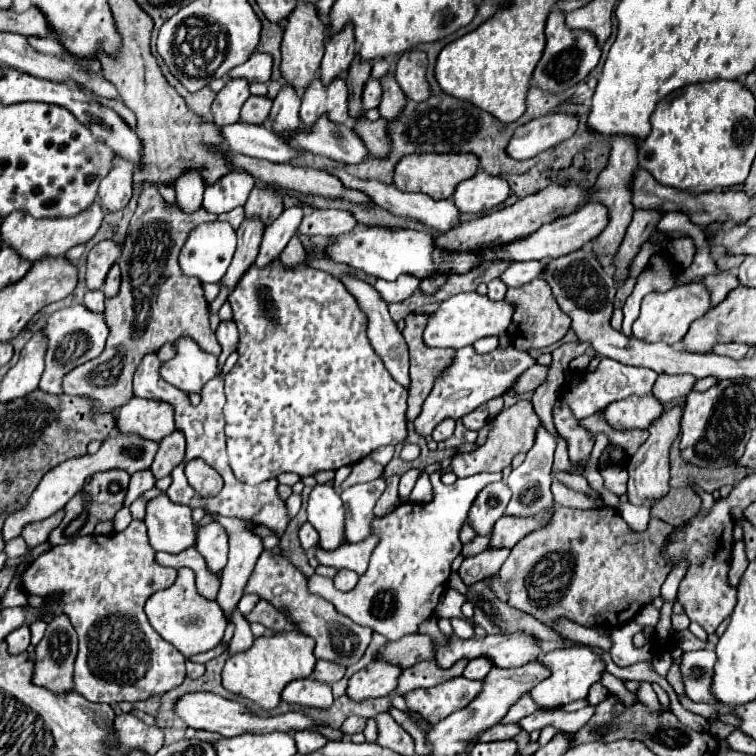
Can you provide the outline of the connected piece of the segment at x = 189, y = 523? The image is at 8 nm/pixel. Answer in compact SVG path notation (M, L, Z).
M160 493L146 503L144 523L150 545L156 551L180 553L196 541L192 509L170 501L166 493Z

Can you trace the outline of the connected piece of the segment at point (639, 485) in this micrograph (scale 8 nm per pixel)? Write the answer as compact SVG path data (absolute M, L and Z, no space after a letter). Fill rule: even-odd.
M684 403L682 405L674 405L666 411L662 411L662 415L656 419L656 423L652 423L648 427L648 433L650 437L640 445L640 449L632 455L630 463L628 463L628 475L630 475L630 481L628 481L628 499L630 503L634 505L644 505L644 499L652 499L652 503L656 499L660 499L662 495L668 493L670 485L668 485L668 453L670 453L670 445L676 441L678 433L680 433L680 419L684 415Z

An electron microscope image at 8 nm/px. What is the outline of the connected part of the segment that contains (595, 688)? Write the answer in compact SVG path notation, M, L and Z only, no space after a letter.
M597 682L592 685L588 694L588 703L589 705L598 705L602 701L604 701L609 695L609 691L600 683Z

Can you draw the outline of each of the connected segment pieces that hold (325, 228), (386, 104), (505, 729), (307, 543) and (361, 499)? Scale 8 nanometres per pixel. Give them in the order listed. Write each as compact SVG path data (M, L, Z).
M318 209L310 215L304 215L298 233L304 235L334 235L340 237L352 231L358 225L352 211L346 209Z
M390 73L380 77L380 85L382 85L382 101L378 105L378 111L384 119L392 119L392 117L396 117L396 113L400 113L400 107L404 107L406 95L400 89L400 85L396 83L394 75L390 75Z
M498 723L496 727L490 727L480 735L480 741L500 741L500 739L514 739L520 733L520 725L502 725Z
M304 523L302 527L300 527L300 543L302 543L302 547L308 551L312 545L316 545L318 543L318 533L316 533L316 529L310 525L310 523Z
M374 479L368 483L356 483L340 493L346 507L346 539L350 543L360 543L368 537L368 523L374 519L374 503L382 495L386 483L384 479Z

